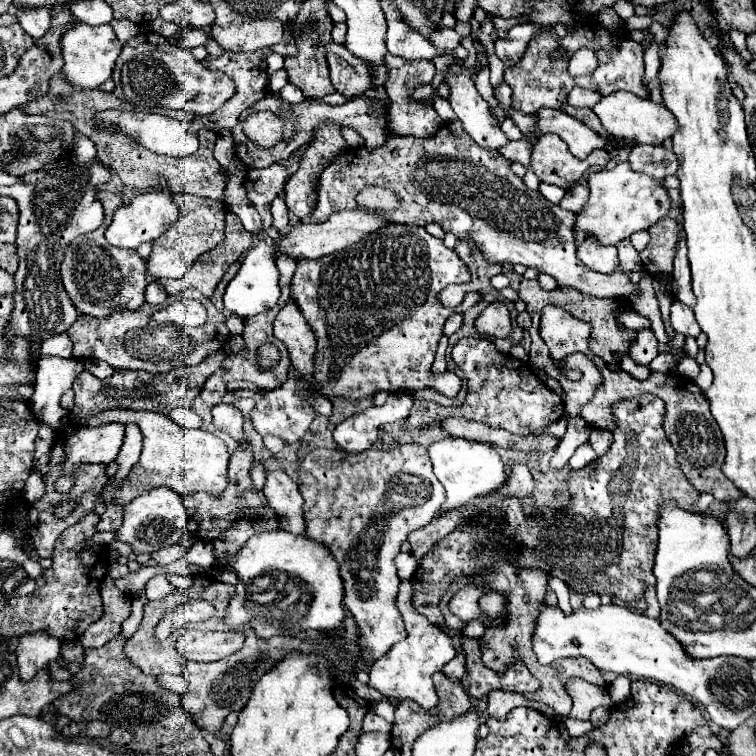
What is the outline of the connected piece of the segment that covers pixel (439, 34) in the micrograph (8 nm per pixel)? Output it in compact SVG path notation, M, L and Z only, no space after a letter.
M440 28L440 30L432 32L430 38L432 38L432 44L436 48L450 48L450 50L454 50L460 44L460 36L452 28Z

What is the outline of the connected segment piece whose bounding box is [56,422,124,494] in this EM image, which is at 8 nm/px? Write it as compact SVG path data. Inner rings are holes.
M108 422L96 428L82 428L76 430L66 440L66 460L64 474L56 480L58 492L68 492L74 484L70 474L78 470L80 464L108 464L116 460L120 446L124 440L124 424Z

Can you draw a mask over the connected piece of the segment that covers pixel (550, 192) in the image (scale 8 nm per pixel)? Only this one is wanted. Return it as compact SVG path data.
M540 184L540 194L546 198L546 200L550 200L552 204L560 204L560 200L564 198L564 194L566 194L566 190L564 188L560 188L560 186L552 186L552 184Z

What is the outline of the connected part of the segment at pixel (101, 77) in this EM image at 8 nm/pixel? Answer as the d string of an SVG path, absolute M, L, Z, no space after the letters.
M74 22L74 28L62 36L62 56L64 56L62 76L72 86L78 86L84 90L98 88L112 76L112 68L120 52L122 52L122 42L116 38L112 26L106 24L106 26L88 28L88 24Z

